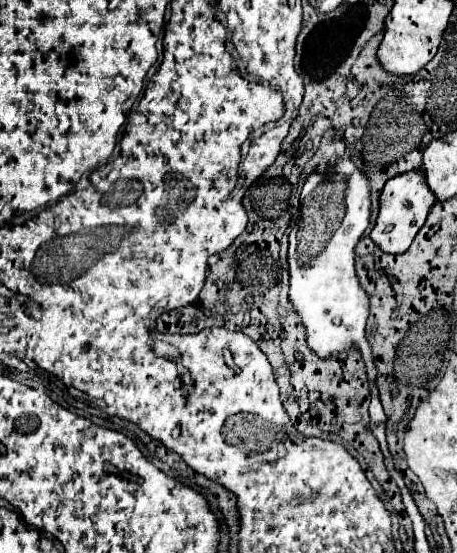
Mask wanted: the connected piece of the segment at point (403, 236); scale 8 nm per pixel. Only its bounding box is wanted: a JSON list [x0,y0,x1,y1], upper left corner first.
[370,171,434,253]

